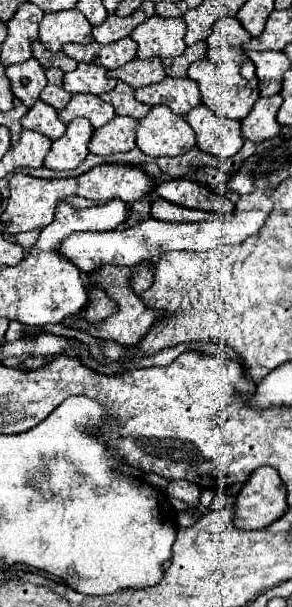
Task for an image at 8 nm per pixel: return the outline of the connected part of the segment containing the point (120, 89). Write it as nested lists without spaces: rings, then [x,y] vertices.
[[[122,80],[116,84],[114,90],[110,90],[108,94],[102,94],[100,98],[104,102],[110,102],[114,106],[116,114],[130,116],[130,118],[136,118],[136,120],[144,118],[148,114],[148,110],[150,110],[148,104],[142,104],[142,102],[138,102],[134,98],[134,88],[130,84],[126,84],[126,82],[122,82]]]

